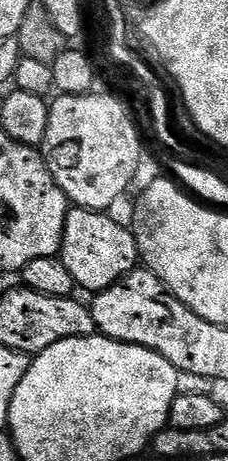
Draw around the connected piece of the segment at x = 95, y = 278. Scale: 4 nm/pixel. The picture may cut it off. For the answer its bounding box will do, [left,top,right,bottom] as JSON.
[59,208,139,295]

